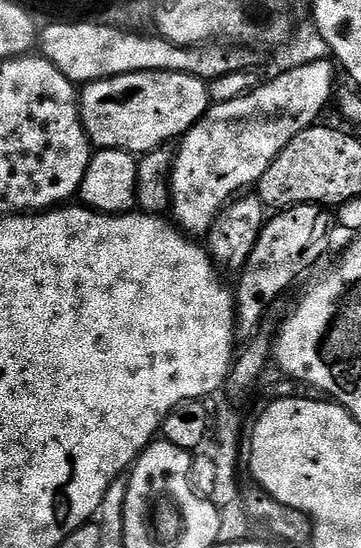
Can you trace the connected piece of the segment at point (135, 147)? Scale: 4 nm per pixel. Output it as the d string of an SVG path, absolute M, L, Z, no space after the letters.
M135 72L83 85L80 116L97 149L117 148L133 154L153 152L183 137L210 107L208 84L188 72Z

